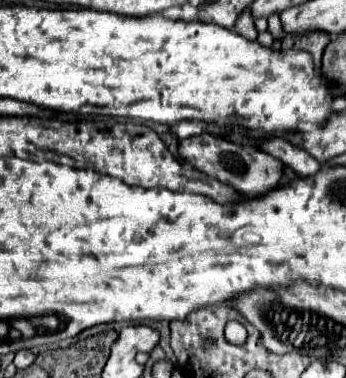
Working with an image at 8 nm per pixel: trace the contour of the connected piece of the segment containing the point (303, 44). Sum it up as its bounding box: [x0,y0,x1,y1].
[296,31,330,71]

